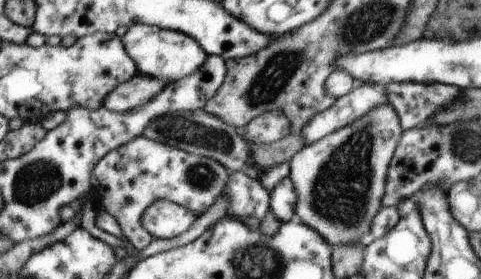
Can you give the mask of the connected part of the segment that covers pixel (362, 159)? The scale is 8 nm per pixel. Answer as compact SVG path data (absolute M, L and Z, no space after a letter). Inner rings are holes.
M385 103L319 141L304 145L288 161L288 177L298 195L295 219L317 231L331 247L366 244L369 225L382 206L387 163L401 136L398 114Z

